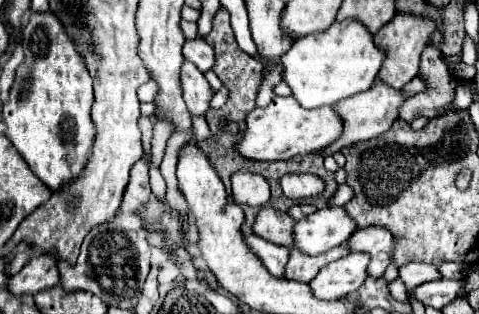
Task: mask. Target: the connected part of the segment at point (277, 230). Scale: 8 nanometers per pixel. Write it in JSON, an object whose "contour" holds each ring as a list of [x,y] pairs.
{"contour":[[[263,209],[255,219],[253,233],[275,245],[293,247],[293,223],[295,219],[289,217],[287,213]]]}

